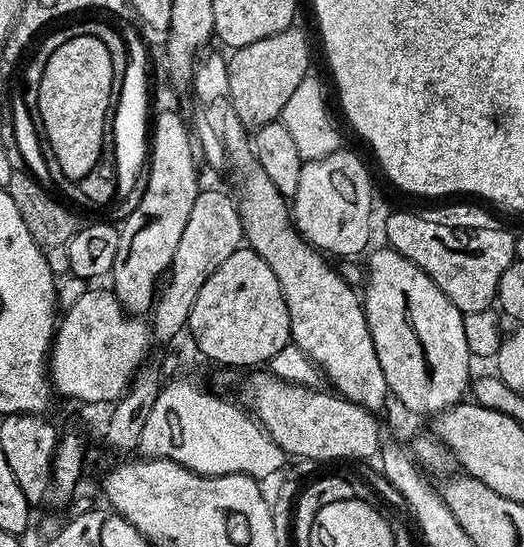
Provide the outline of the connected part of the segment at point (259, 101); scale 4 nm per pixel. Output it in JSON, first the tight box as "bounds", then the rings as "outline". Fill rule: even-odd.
{"bounds":[227,28,311,128],"outline":[[[298,28],[282,30],[257,44],[245,44],[230,51],[227,58],[229,72],[229,96],[241,124],[258,128],[276,121],[282,115],[289,96],[297,89],[301,80],[309,77],[311,66],[311,46]]]}

